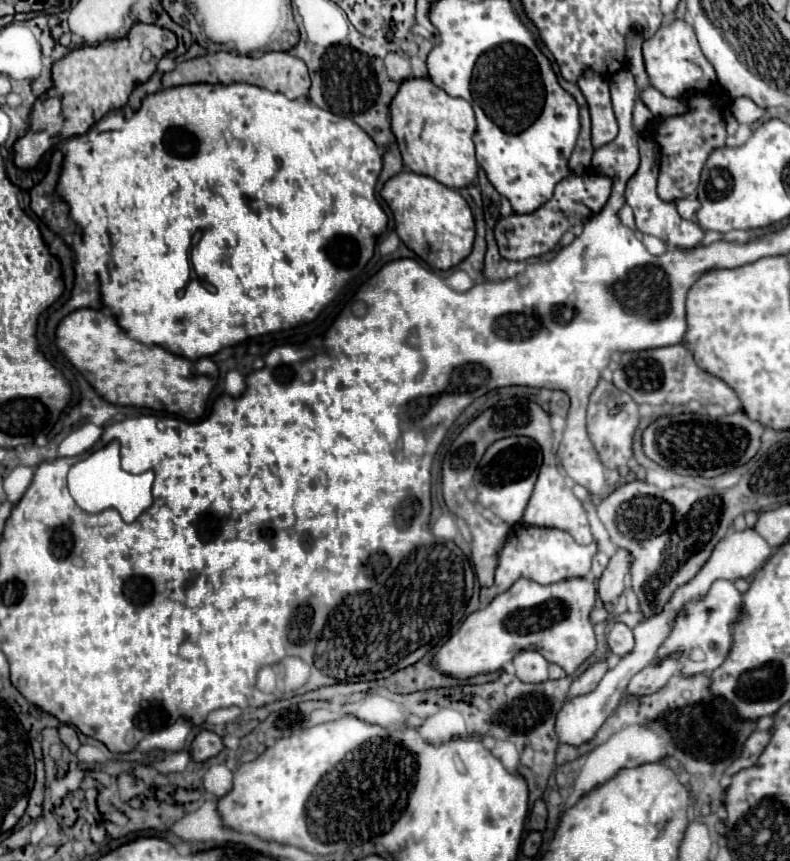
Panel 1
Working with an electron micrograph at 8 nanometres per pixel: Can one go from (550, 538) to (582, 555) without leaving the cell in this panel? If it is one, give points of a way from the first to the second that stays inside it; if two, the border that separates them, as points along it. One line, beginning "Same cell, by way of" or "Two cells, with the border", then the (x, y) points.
Same cell, by way of (571, 555)

